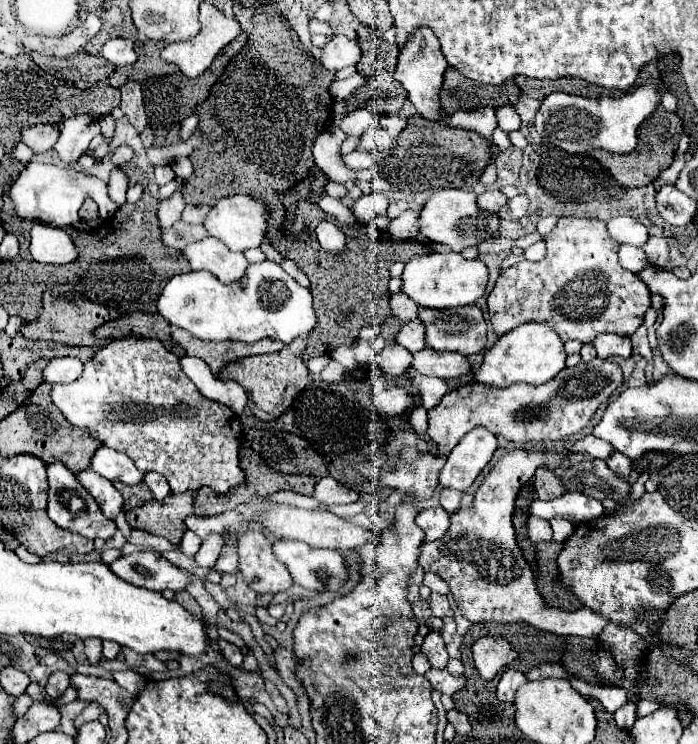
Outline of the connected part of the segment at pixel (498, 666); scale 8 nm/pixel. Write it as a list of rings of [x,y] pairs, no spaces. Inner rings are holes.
[[[482,637],[472,645],[472,655],[478,673],[490,681],[498,671],[502,671],[512,659],[518,657],[516,651],[512,651],[510,643],[500,637]]]

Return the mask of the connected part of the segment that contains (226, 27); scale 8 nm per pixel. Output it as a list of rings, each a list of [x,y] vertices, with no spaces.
[[[202,3],[200,5],[200,23],[202,23],[202,29],[200,33],[194,37],[194,39],[188,39],[188,41],[178,41],[178,43],[170,43],[164,47],[162,51],[162,61],[166,63],[174,63],[180,67],[182,75],[188,77],[188,79],[196,79],[198,75],[202,75],[214,61],[214,57],[230,43],[236,39],[238,35],[238,21],[232,19],[232,17],[226,17],[224,13],[220,13],[216,7],[208,5],[208,3]]]

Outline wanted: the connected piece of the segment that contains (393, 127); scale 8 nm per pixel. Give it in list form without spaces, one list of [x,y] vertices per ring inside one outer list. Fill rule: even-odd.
[[[386,115],[386,117],[382,117],[382,125],[384,125],[384,129],[386,129],[392,137],[396,137],[396,135],[404,129],[406,121],[402,121],[398,115]]]

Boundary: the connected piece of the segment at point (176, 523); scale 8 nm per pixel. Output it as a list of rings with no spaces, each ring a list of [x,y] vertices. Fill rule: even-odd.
[[[192,493],[168,495],[164,501],[150,499],[138,509],[126,513],[126,521],[130,527],[162,535],[172,543],[180,543],[182,533],[186,531],[184,519],[192,513]]]

